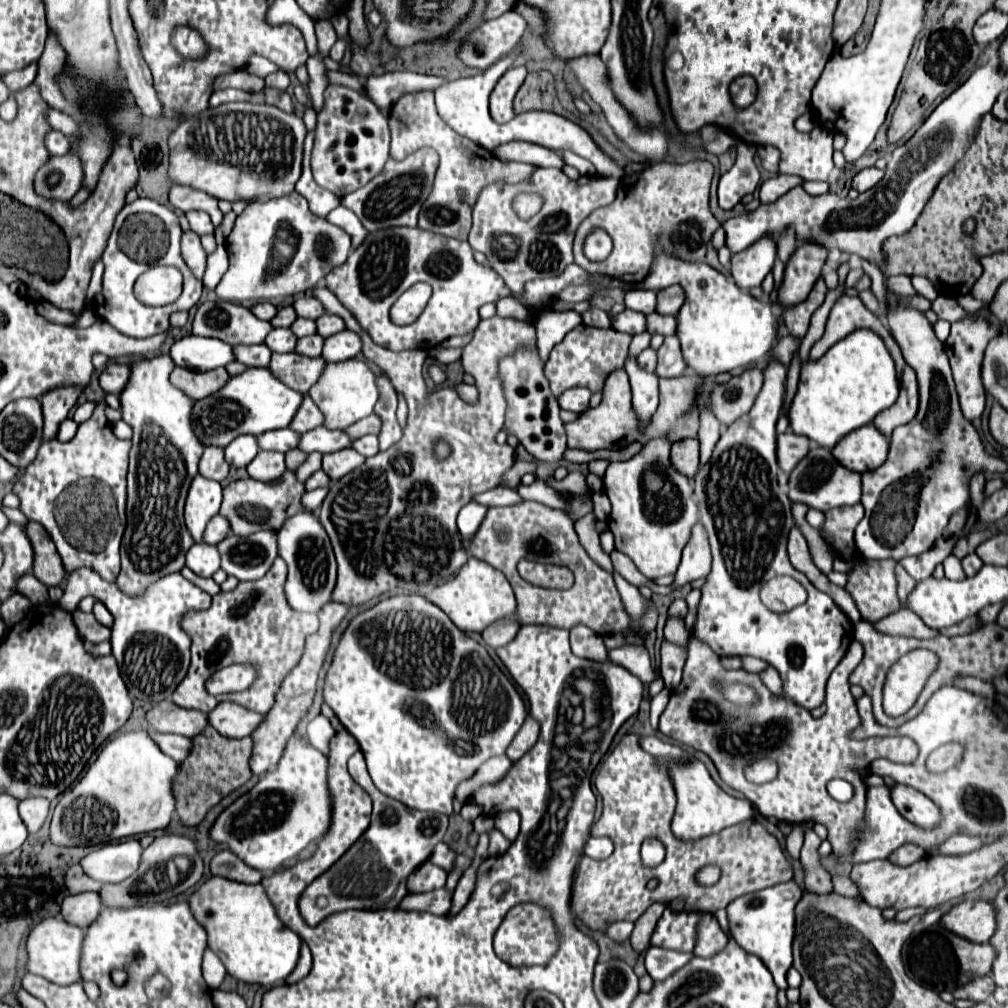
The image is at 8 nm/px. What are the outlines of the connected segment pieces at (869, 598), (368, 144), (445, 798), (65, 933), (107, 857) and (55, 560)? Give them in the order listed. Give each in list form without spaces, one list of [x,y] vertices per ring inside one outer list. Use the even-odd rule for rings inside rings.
[[[867,561],[849,573],[847,591],[857,603],[857,609],[865,621],[879,621],[889,613],[895,613],[897,581],[893,573],[895,561]]]
[[[345,85],[325,89],[325,105],[317,115],[311,169],[317,185],[343,197],[369,183],[389,159],[389,125],[377,105]]]
[[[395,595],[395,597],[389,597],[381,603],[377,603],[369,611],[357,615],[349,623],[347,631],[343,633],[343,637],[339,641],[333,663],[327,671],[323,691],[325,691],[325,703],[333,709],[337,719],[343,723],[343,727],[357,739],[357,743],[365,755],[367,769],[369,769],[369,775],[371,775],[375,787],[383,795],[401,801],[409,809],[437,811],[437,813],[445,813],[445,815],[453,813],[453,795],[455,795],[455,789],[459,787],[459,783],[465,779],[471,779],[475,775],[475,771],[481,767],[481,763],[485,763],[489,757],[503,755],[527,719],[527,711],[525,711],[525,703],[523,703],[521,695],[517,693],[513,683],[501,673],[501,669],[493,663],[493,659],[485,651],[485,647],[479,645],[477,641],[473,641],[471,637],[467,637],[437,605],[427,603],[427,599],[421,595]]]
[[[47,917],[39,925],[33,927],[27,939],[27,971],[39,977],[45,977],[57,985],[71,985],[81,981],[81,941],[85,939],[85,931],[65,923],[61,917]]]
[[[137,839],[111,841],[81,859],[83,871],[101,883],[121,883],[141,865],[143,845]]]
[[[29,523],[25,527],[33,551],[35,551],[35,563],[33,563],[33,575],[47,587],[63,587],[67,579],[67,571],[61,563],[61,557],[57,555],[55,543],[49,539],[49,533],[39,523]]]

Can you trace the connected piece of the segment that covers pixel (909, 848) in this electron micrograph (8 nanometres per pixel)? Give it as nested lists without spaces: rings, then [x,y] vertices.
[[[909,843],[909,845],[899,847],[899,851],[891,855],[891,861],[897,863],[897,865],[911,865],[911,863],[915,863],[921,857],[925,857],[925,849],[915,847],[915,845]]]

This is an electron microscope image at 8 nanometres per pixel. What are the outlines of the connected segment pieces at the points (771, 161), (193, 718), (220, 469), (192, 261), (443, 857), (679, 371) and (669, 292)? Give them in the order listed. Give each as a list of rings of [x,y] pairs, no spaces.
[[[761,145],[757,147],[757,153],[763,161],[763,167],[771,173],[779,173],[779,151],[775,147],[769,147],[769,145]]]
[[[161,701],[147,713],[147,721],[159,733],[177,733],[193,737],[209,725],[209,715],[177,707],[171,701]]]
[[[205,447],[199,461],[199,473],[213,481],[223,481],[229,473],[229,463],[223,457],[223,447]]]
[[[193,231],[183,233],[181,255],[183,255],[183,261],[189,265],[189,269],[195,273],[195,277],[201,279],[203,271],[205,271],[205,251],[201,247],[197,233],[193,233]]]
[[[439,843],[439,845],[433,849],[433,855],[429,857],[429,861],[431,861],[431,863],[435,863],[435,865],[443,867],[445,871],[449,871],[449,869],[451,869],[453,859],[455,859],[455,851],[453,851],[453,849],[449,849],[449,845],[447,845],[447,843]]]
[[[675,335],[665,337],[665,343],[659,347],[657,355],[659,355],[659,363],[657,363],[659,377],[679,377],[687,371],[687,365],[683,363],[685,359],[681,353],[681,345]]]
[[[679,285],[665,287],[657,293],[657,313],[661,315],[675,315],[685,301],[685,293]]]

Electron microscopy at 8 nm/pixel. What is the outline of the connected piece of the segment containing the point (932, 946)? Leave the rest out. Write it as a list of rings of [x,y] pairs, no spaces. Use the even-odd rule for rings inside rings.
[[[931,925],[929,929],[913,937],[907,945],[909,975],[923,987],[933,989],[937,993],[955,991],[957,987],[963,987],[965,983],[977,977],[989,977],[995,957],[997,951],[993,951],[993,947],[967,941],[965,937],[959,937],[941,925]]]

